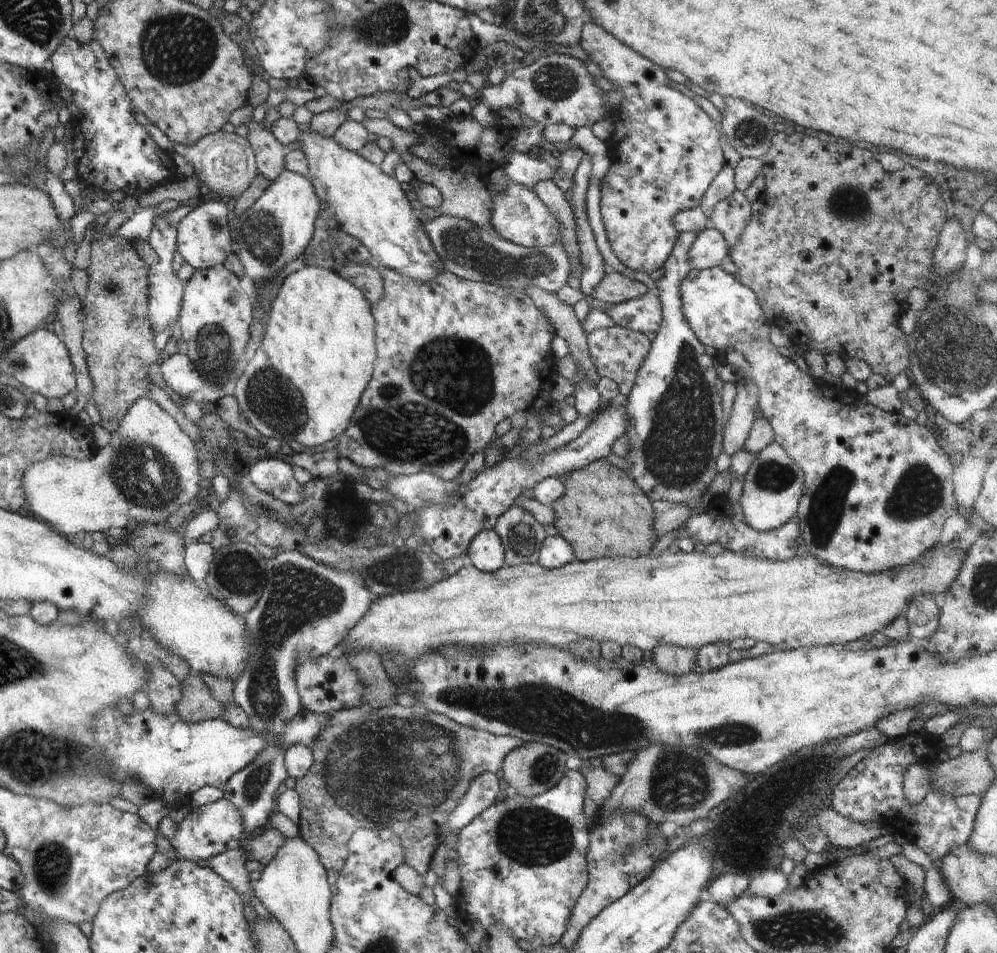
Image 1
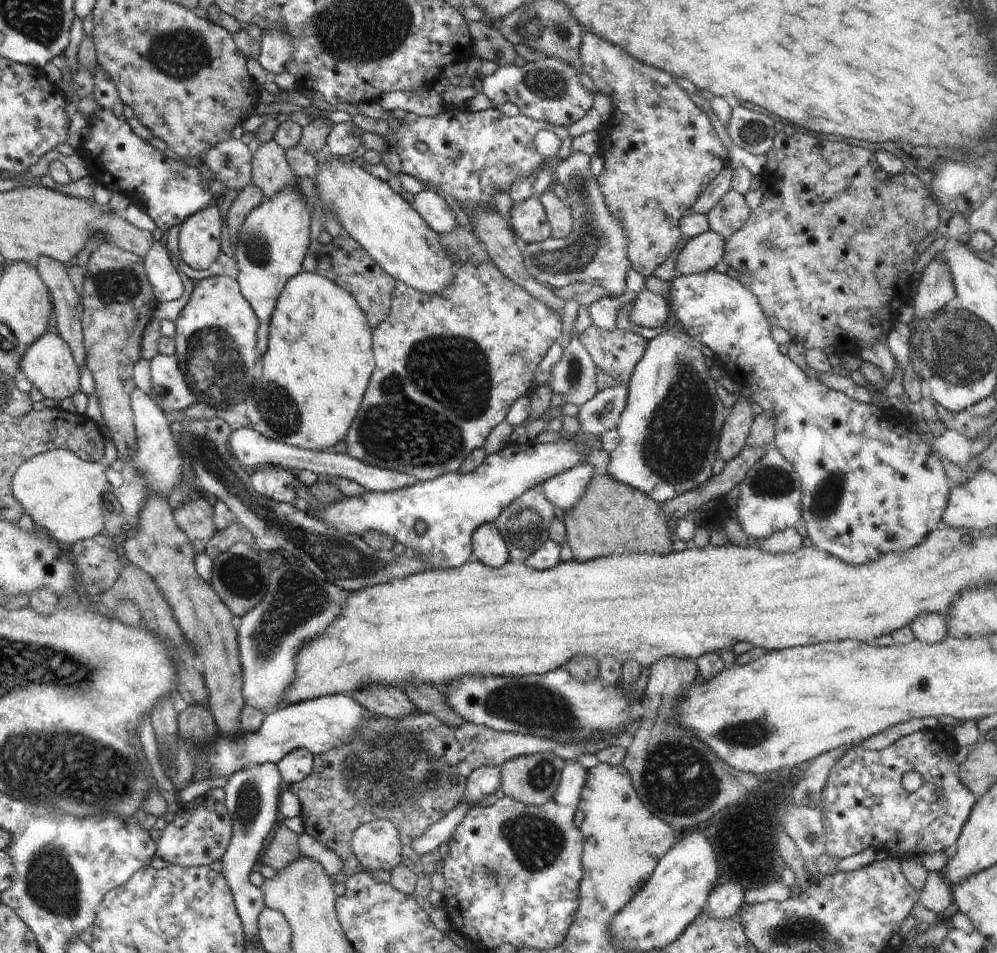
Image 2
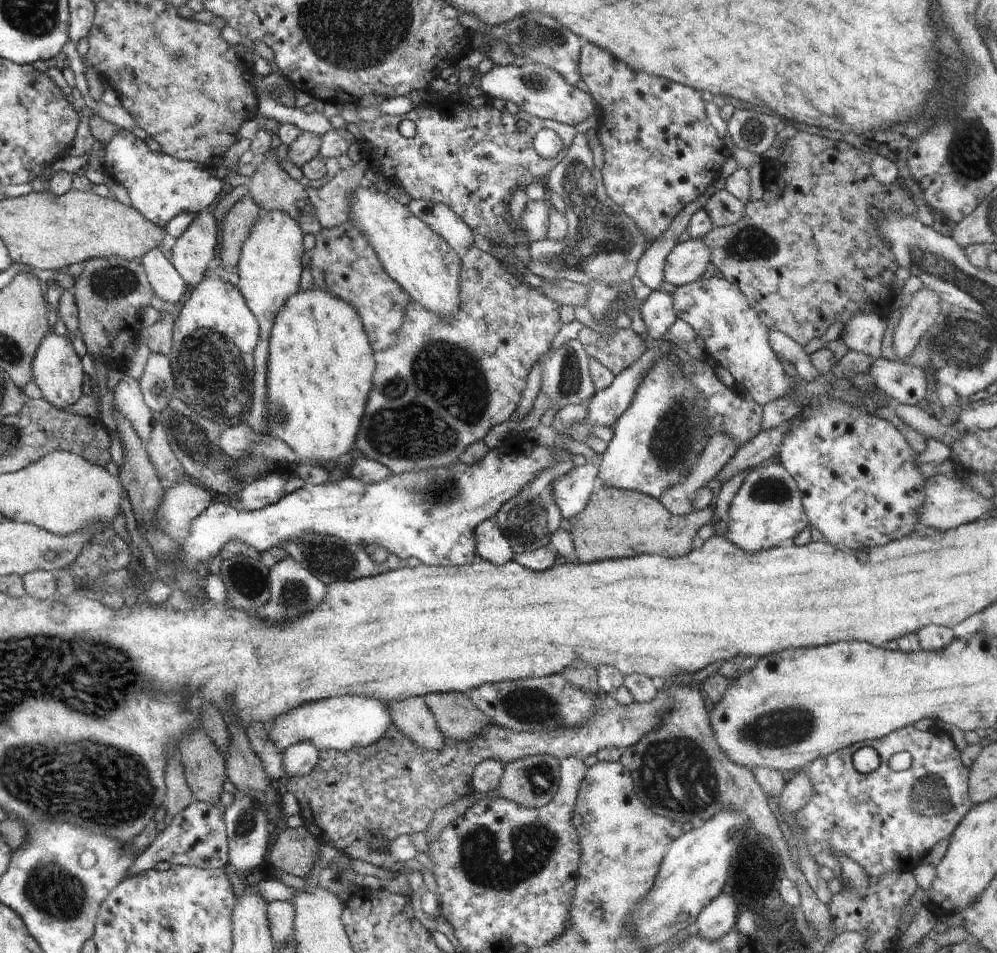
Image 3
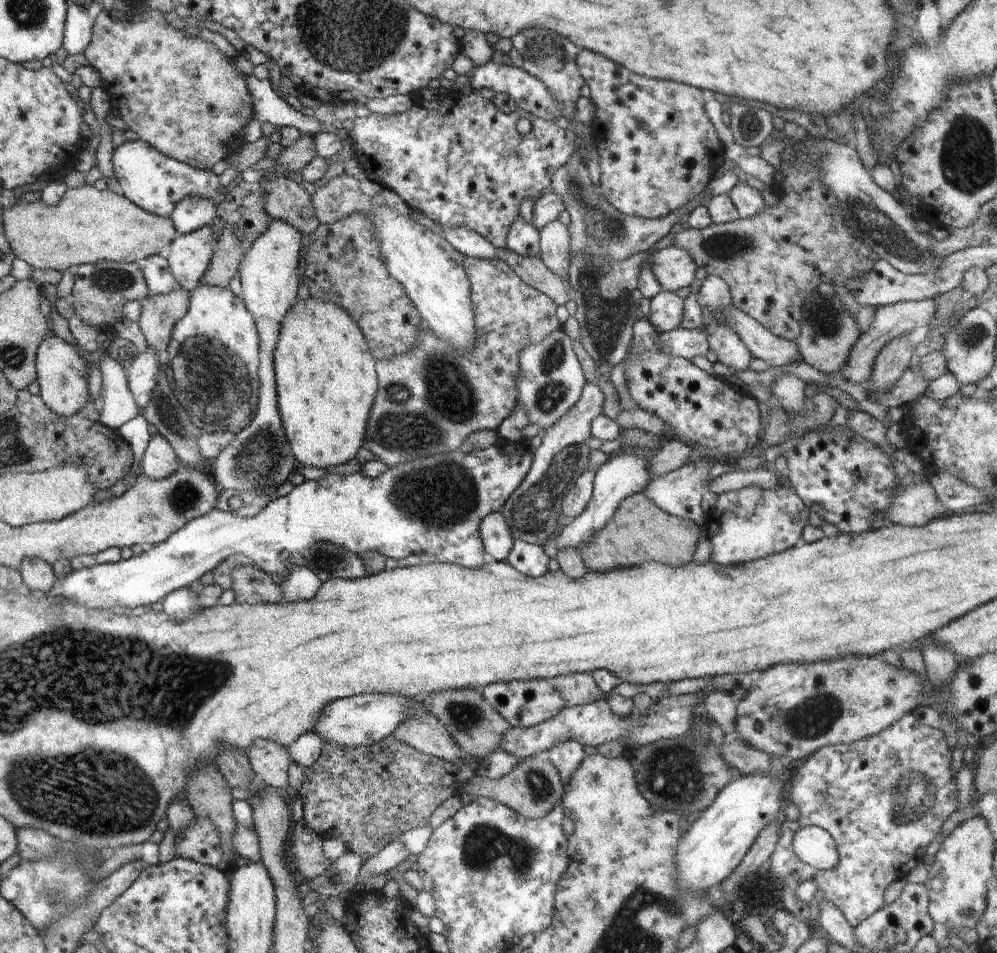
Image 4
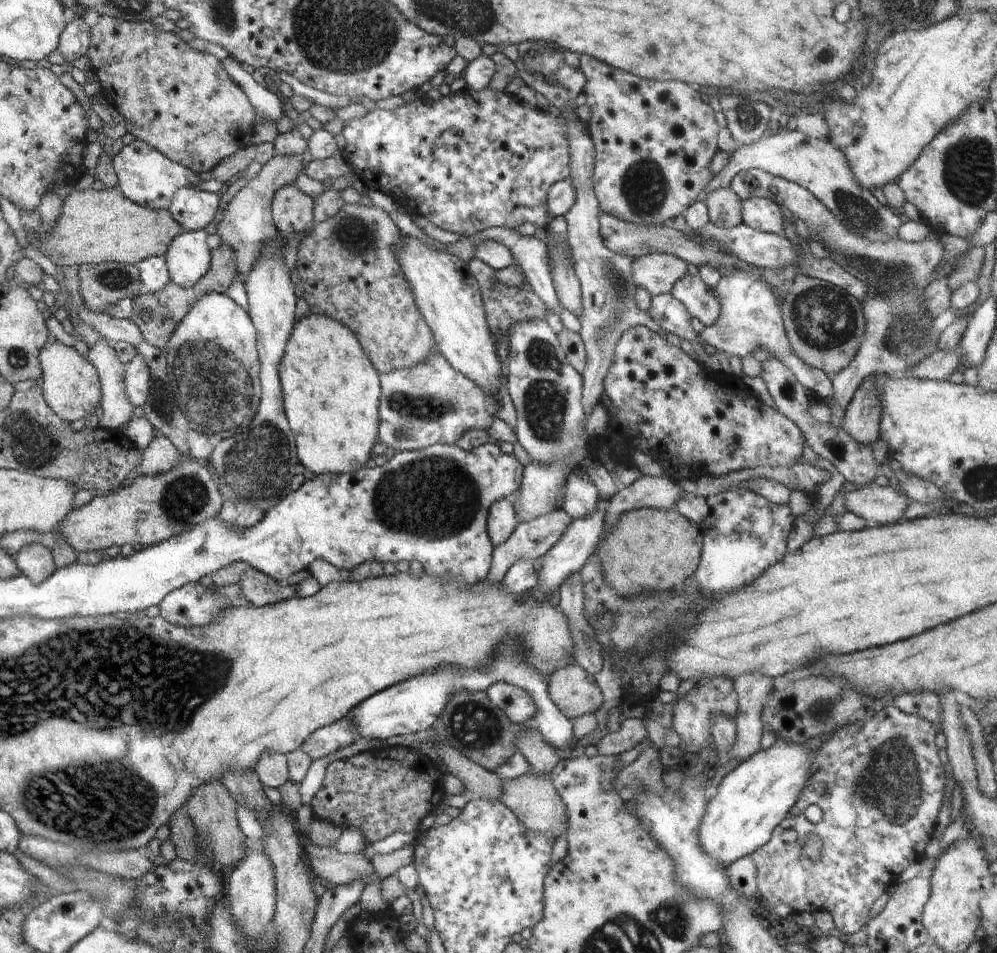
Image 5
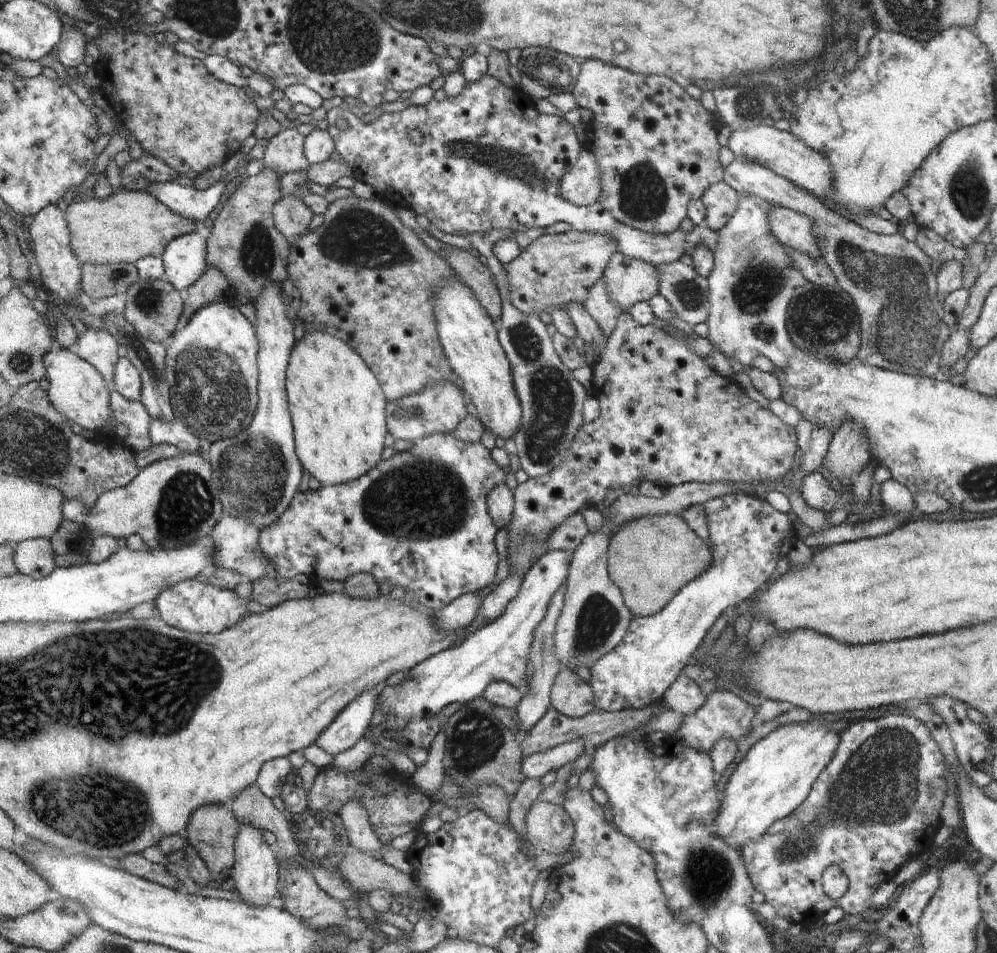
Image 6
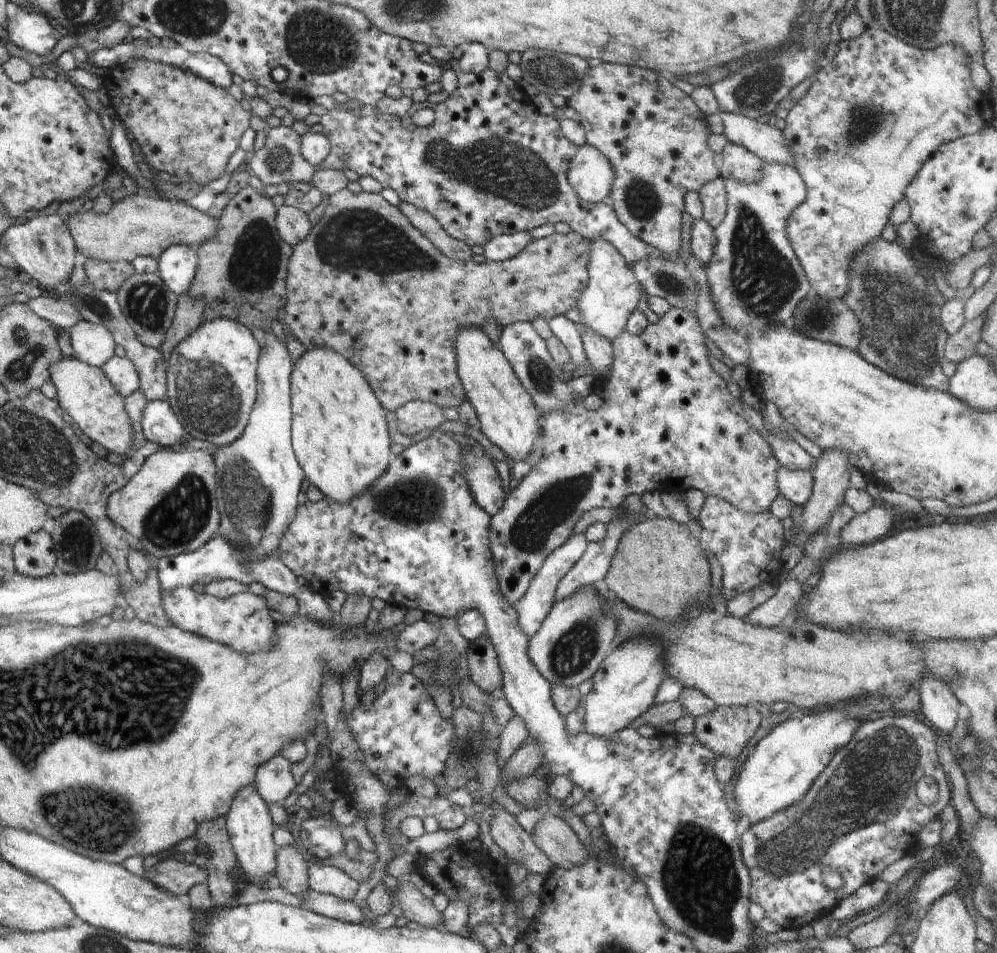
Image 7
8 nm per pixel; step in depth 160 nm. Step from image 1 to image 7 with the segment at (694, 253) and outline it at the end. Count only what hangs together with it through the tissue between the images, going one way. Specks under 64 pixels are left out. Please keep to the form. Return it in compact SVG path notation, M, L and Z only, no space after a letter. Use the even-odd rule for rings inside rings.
M604 239L589 240L589 281L577 302L581 312L580 328L591 328L609 341L618 336L626 326L628 317L636 310L644 290L635 277L633 267L609 242Z

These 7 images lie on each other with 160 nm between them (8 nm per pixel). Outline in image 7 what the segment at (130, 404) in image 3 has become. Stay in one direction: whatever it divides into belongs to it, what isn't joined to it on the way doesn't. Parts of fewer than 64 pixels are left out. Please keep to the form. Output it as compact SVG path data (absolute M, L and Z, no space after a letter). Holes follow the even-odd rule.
M82 320L69 335L75 357L86 364L102 368L114 356L114 334L104 325Z

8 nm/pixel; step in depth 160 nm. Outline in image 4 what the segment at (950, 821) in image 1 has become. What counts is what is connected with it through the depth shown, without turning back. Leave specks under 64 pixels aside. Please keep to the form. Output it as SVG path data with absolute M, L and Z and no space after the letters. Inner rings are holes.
M912 713L902 717L895 723L892 723L888 728L885 728L881 733L874 736L859 740L855 743L842 743L839 745L828 745L819 748L812 753L810 758L803 762L798 768L796 776L792 778L792 788L790 788L790 802L798 807L800 815L797 820L787 821L781 819L779 828L779 839L775 844L774 852L770 855L769 870L772 871L774 879L780 879L781 883L786 884L785 878L789 874L793 874L800 878L800 882L814 879L818 883L818 889L824 892L824 899L831 900L844 913L845 919L852 927L858 926L860 922L872 916L884 903L884 891L892 882L907 878L912 868L916 868L919 862L924 862L925 852L928 845L936 838L940 832L942 824L946 819L958 808L958 788L956 787L956 774L953 769L953 754L950 747L946 744L944 733L940 729L933 729L918 722L916 716ZM806 825L814 825L823 827L826 832L832 835L835 840L837 851L839 852L839 863L833 869L815 869L813 866L807 865L796 857L793 849L793 838L796 831Z

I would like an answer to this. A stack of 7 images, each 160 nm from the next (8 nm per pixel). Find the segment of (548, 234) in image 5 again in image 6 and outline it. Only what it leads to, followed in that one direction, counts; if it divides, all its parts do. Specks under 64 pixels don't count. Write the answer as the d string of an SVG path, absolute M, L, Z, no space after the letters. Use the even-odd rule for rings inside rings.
M566 303L564 310L572 319L577 330L577 336L580 336L586 345L590 345L591 351L594 351L599 356L606 342L600 325L590 316L582 303Z

